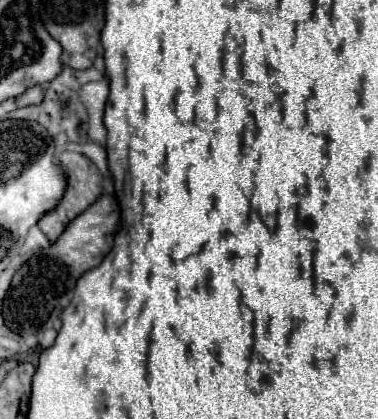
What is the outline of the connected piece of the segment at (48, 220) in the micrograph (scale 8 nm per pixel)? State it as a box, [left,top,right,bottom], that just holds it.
[39,150,101,242]

